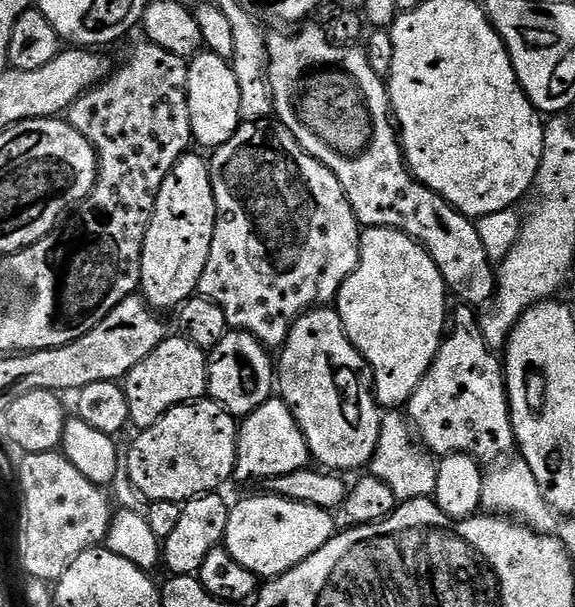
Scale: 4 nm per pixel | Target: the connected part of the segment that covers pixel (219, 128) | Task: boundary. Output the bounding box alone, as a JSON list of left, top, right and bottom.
[188,52,242,148]

